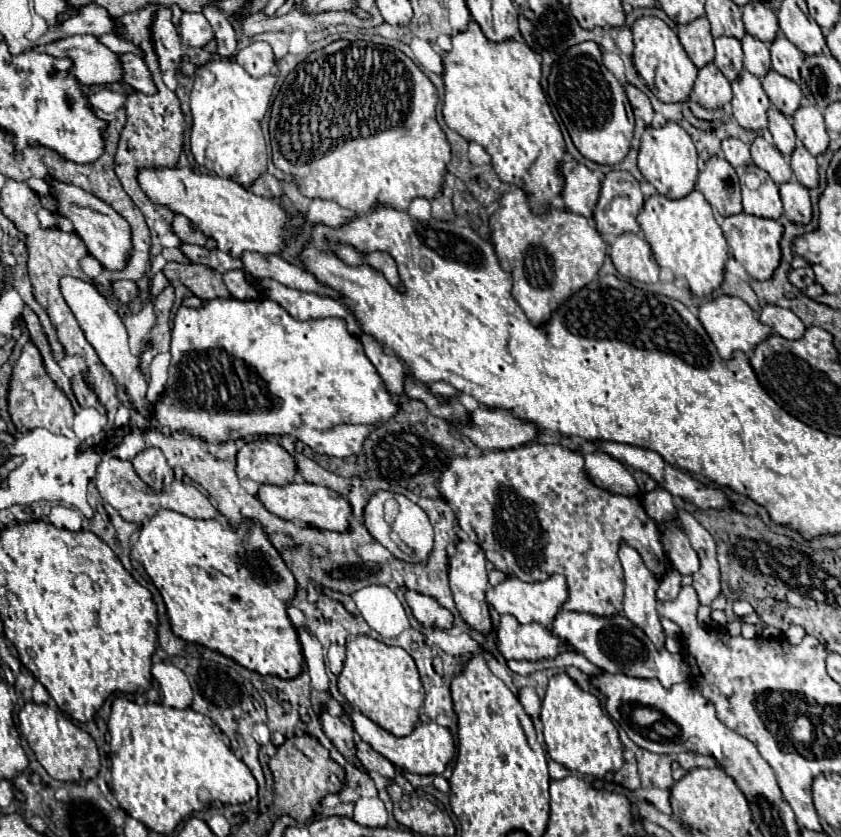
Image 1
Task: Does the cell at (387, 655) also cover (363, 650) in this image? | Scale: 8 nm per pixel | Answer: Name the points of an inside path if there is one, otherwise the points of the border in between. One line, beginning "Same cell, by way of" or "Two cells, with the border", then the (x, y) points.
Same cell, by way of (375, 653)

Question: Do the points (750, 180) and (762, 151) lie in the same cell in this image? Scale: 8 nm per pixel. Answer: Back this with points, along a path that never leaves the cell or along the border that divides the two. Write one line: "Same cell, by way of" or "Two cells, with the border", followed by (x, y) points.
Two cells, with the border (753, 163), (761, 168), (761, 170), (767, 172), (771, 180), (778, 185)

